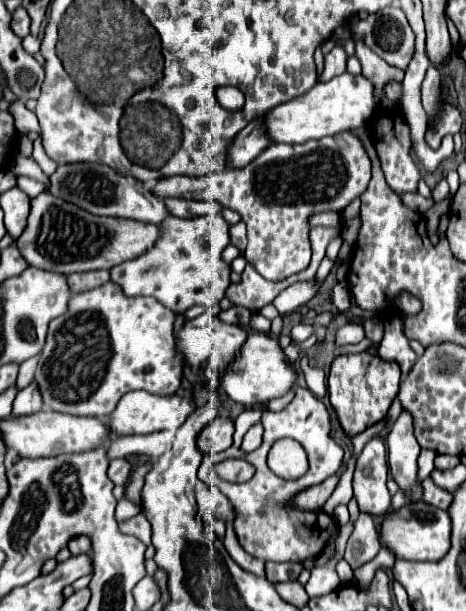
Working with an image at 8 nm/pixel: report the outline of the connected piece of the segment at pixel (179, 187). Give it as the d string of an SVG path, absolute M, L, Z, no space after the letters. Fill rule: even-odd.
M347 131L303 145L271 145L243 169L211 173L199 179L181 175L167 177L157 181L153 193L161 201L167 197L215 201L237 211L247 227L245 259L253 263L265 279L283 281L307 269L311 261L307 217L325 209L343 211L367 189L369 181L371 159L367 157L367 149L363 149L363 141L355 133Z

